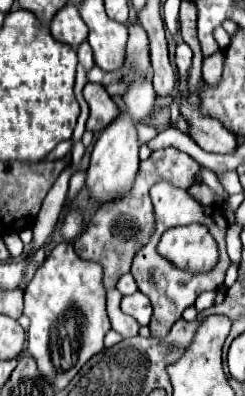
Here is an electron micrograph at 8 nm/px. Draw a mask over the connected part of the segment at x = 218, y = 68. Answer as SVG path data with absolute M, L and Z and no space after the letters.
M215 52L211 58L203 60L203 80L209 86L217 86L217 82L221 80L221 72L223 72L223 64L225 64L223 56L225 56L223 52Z

